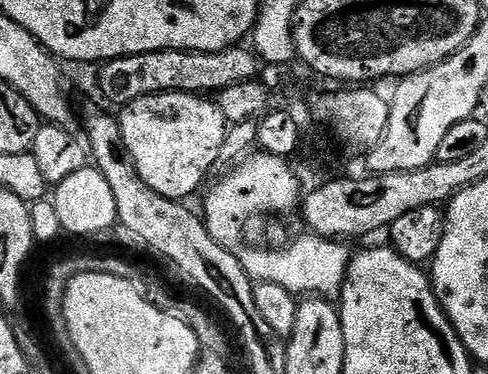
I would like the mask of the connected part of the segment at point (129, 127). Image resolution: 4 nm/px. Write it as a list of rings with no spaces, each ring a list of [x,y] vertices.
[[[158,92],[155,96],[145,96],[121,109],[120,123],[122,141],[132,158],[135,170],[149,187],[166,199],[185,201],[202,183],[207,183],[206,175],[210,167],[218,164],[220,148],[224,143],[228,125],[224,114],[213,99],[193,92]]]

